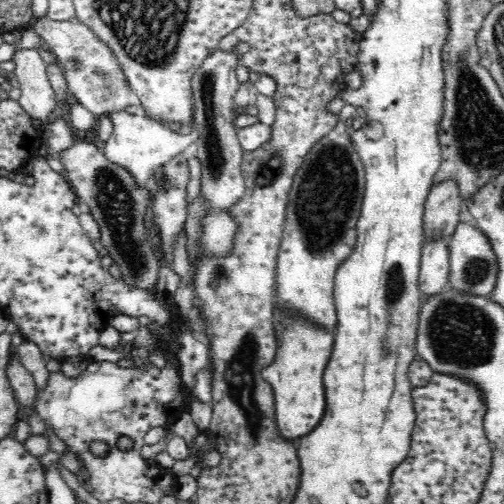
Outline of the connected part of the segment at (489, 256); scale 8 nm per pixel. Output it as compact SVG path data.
M460 223L451 235L448 286L460 292L490 297L497 283L499 262L489 238L474 225Z

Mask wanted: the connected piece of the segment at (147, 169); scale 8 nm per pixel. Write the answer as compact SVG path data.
M126 110L113 111L108 114L108 118L112 120L113 128L110 138L101 145L104 157L126 169L141 190L151 189L151 179L156 168L162 167L172 156L180 154L199 138L198 128L195 125L180 135L180 133L164 127L164 125L147 118L143 114L129 114Z

